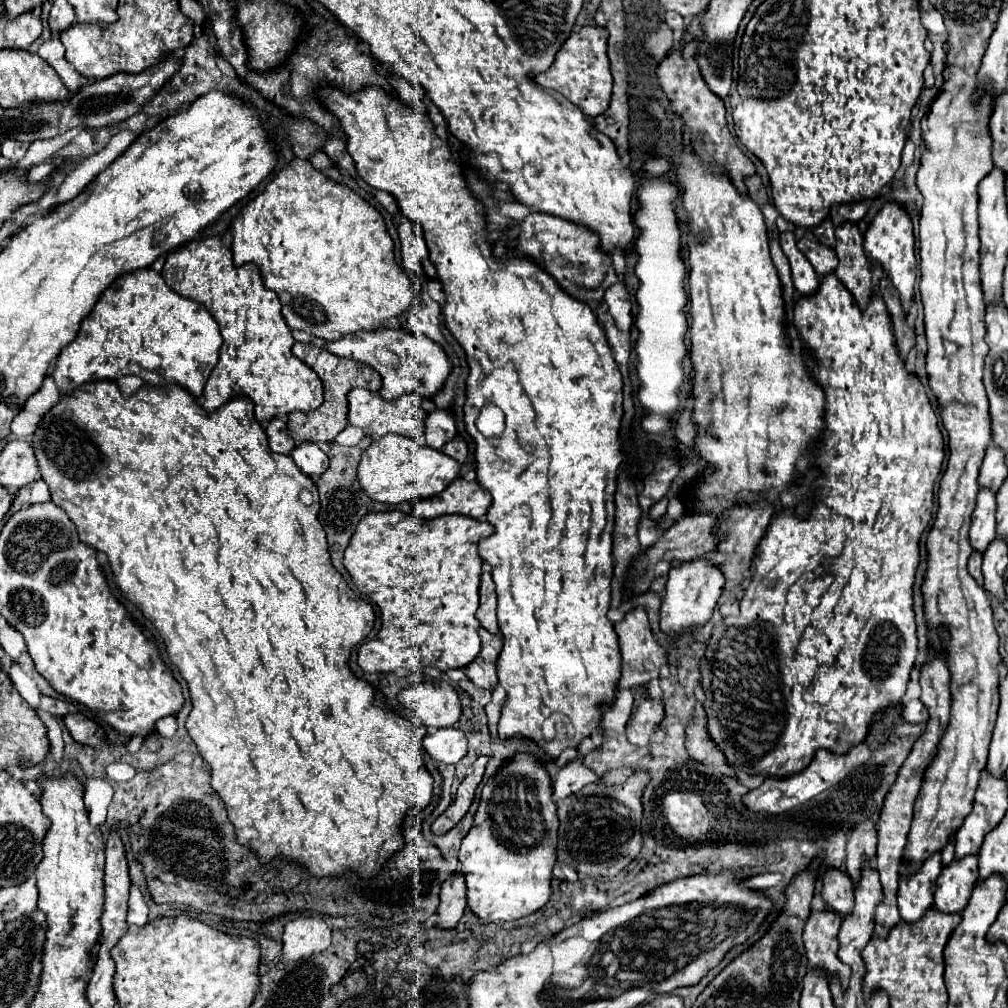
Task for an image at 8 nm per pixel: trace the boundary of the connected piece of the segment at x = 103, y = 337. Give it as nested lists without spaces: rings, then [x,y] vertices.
[[[139,268],[117,276],[113,286],[101,294],[91,314],[81,322],[77,338],[65,346],[65,350],[61,350],[53,378],[57,386],[61,386],[61,394],[69,394],[69,390],[73,390],[77,384],[89,380],[117,380],[119,376],[135,374],[153,386],[177,382],[199,398],[211,370],[219,360],[221,344],[223,338],[219,334],[219,326],[201,302],[171,290],[157,270]]]

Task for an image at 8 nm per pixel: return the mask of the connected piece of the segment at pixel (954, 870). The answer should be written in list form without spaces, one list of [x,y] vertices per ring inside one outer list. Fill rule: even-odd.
[[[977,854],[955,858],[949,866],[943,866],[937,878],[935,906],[943,912],[961,912],[977,882]]]

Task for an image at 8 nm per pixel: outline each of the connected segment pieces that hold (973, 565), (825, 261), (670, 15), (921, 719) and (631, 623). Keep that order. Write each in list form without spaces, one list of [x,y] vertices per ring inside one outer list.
[[[973,552],[969,558],[969,572],[973,574],[973,578],[977,580],[979,586],[983,586],[983,572],[981,572],[981,562],[983,562],[983,554],[981,552]]]
[[[805,234],[799,242],[797,242],[799,250],[807,256],[807,260],[813,264],[817,274],[829,274],[837,268],[837,256],[835,250],[817,242],[817,238],[813,234]]]
[[[667,12],[667,14],[665,14],[665,22],[667,22],[667,26],[669,26],[671,30],[675,30],[675,32],[685,30],[685,24],[687,24],[687,20],[685,20],[683,16],[675,14],[675,12]]]
[[[909,700],[905,704],[905,720],[911,724],[924,724],[929,720],[928,710],[921,700]]]
[[[643,608],[631,610],[621,622],[615,624],[615,632],[619,636],[619,648],[621,648],[621,658],[623,658],[623,668],[621,668],[621,678],[617,682],[617,690],[643,686],[643,684],[659,678],[659,670],[665,664],[665,652],[657,646],[653,634],[651,634],[645,610]]]

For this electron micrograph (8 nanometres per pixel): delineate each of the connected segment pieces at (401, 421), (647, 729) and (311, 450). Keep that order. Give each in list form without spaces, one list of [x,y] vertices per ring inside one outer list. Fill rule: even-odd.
[[[353,388],[347,394],[347,400],[349,400],[349,424],[363,428],[363,432],[371,438],[381,438],[381,436],[393,432],[393,434],[401,434],[401,436],[419,440],[425,434],[427,412],[421,406],[419,394],[403,394],[401,398],[387,402],[379,394],[369,392],[367,388]]]
[[[633,688],[637,692],[631,718],[627,722],[627,740],[633,746],[647,746],[651,732],[659,726],[663,718],[663,702],[641,698],[641,688]]]
[[[303,442],[303,444],[299,444],[291,452],[291,458],[313,480],[317,480],[327,470],[327,466],[329,466],[327,454],[315,442]]]

